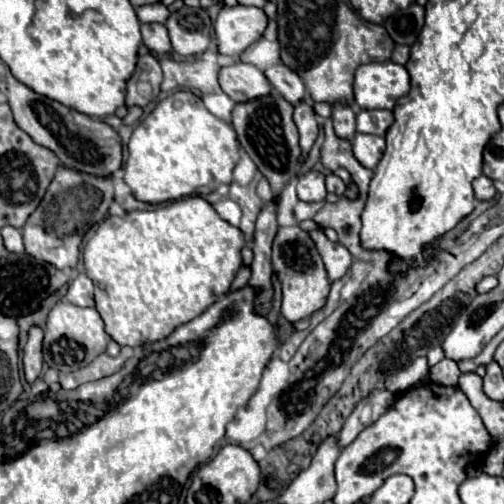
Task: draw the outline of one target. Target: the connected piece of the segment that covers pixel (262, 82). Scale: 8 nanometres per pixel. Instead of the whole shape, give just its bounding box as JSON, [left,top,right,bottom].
[220,64,272,102]

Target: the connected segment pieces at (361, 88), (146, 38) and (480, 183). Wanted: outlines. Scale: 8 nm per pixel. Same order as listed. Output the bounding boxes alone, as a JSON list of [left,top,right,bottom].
[[354,62,410,110],[142,24,172,54],[472,176,496,200]]

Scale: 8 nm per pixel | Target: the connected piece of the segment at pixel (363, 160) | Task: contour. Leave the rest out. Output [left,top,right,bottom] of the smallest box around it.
[352,134,386,170]

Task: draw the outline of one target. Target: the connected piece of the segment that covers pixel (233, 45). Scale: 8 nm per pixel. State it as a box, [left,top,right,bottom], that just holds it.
[214,6,266,54]

